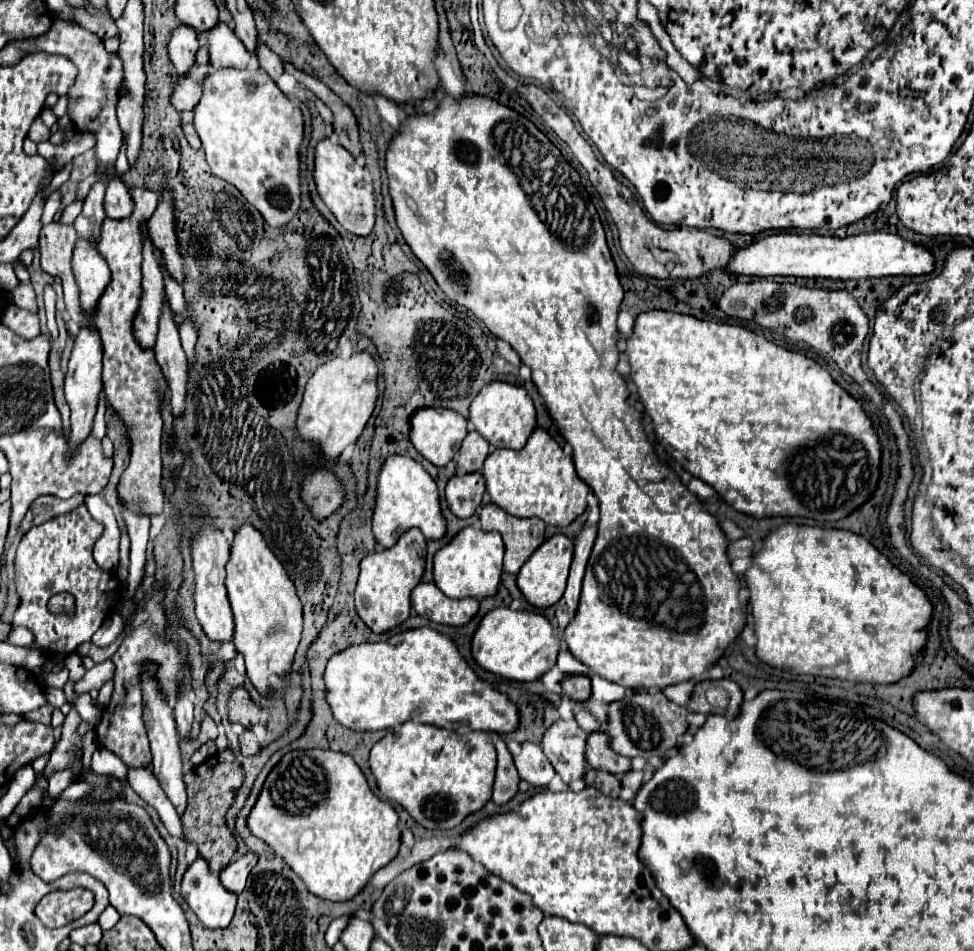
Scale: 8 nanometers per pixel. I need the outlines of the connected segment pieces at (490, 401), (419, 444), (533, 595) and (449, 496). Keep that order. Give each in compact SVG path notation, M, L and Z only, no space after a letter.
M490 382L474 398L468 420L476 426L476 432L480 432L494 448L516 446L512 450L522 450L532 430L536 428L536 410L522 386L512 386L506 382Z
M422 408L412 416L412 430L410 440L414 448L434 466L446 466L450 460L454 460L456 450L460 450L460 442L466 438L466 418L456 414L448 408Z
M556 534L552 538L548 538L540 550L536 550L520 568L518 572L518 588L524 594L524 598L536 606L536 608L550 608L554 606L566 588L566 578L568 578L568 570L570 570L570 562L572 562L572 554L574 554L574 544L570 538L566 538L564 534Z
M458 472L454 478L450 478L446 486L446 500L454 516L458 518L470 518L476 508L482 504L486 492L486 482L480 472L464 474Z

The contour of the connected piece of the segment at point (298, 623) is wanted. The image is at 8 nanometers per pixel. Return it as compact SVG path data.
M244 524L236 532L234 542L232 542L232 556L230 556L230 562L228 562L226 570L228 570L228 594L230 594L230 604L232 604L234 622L236 622L234 646L244 656L248 678L254 684L254 688L258 690L258 694L264 696L264 698L270 698L270 696L274 696L276 690L272 688L268 678L272 674L284 678L292 670L294 654L296 654L296 648L298 648L300 638L302 638L302 604L296 596L294 584L288 578L284 566L272 554L272 550L264 542L262 534L258 530L254 530L250 524Z

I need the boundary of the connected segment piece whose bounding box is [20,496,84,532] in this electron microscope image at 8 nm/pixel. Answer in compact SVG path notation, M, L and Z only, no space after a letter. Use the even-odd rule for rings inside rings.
M40 496L32 502L26 518L22 520L20 524L20 530L22 532L28 532L32 526L36 524L44 524L46 520L54 518L54 516L60 516L60 514L66 514L70 510L74 510L76 506L80 506L84 502L84 496L74 496L70 500L60 500L56 496Z

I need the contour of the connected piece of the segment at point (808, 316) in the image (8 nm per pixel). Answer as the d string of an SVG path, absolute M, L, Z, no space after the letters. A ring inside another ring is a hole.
M754 280L754 282L736 282L732 284L718 302L720 310L728 316L740 318L740 320L754 320L760 326L778 332L792 340L802 340L810 344L812 348L830 354L842 372L850 374L870 396L870 400L880 408L883 407L885 417L898 418L899 414L890 403L884 405L884 396L878 388L874 388L868 380L868 376L862 370L862 342L868 336L868 316L856 302L856 298L846 292L826 292L826 290L814 290L804 288L798 284L776 284L770 280Z

